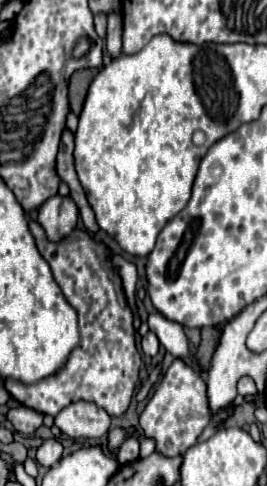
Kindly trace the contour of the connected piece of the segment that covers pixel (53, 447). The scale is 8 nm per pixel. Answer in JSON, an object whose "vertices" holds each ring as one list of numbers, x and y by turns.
{"vertices":[[46,439,38,451,36,451,36,461,44,467,52,467,54,463,58,463,62,457,62,443,58,439]]}

